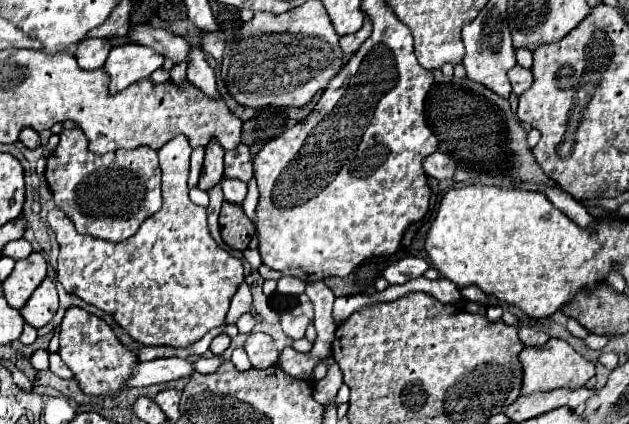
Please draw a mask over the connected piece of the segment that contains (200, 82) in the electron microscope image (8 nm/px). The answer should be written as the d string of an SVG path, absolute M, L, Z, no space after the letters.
M191 45L191 63L187 69L187 79L199 87L209 99L219 99L221 101L221 93L217 89L217 81L215 81L215 73L209 67L205 53L199 49L199 45Z

